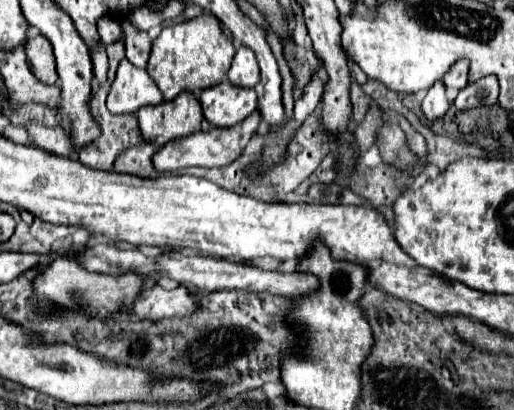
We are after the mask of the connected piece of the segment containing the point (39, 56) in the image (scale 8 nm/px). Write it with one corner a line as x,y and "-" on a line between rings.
36,36
36,38
26,40
24,48
26,48
32,74
44,84
54,84
58,80
58,74
56,74
52,44
44,36

